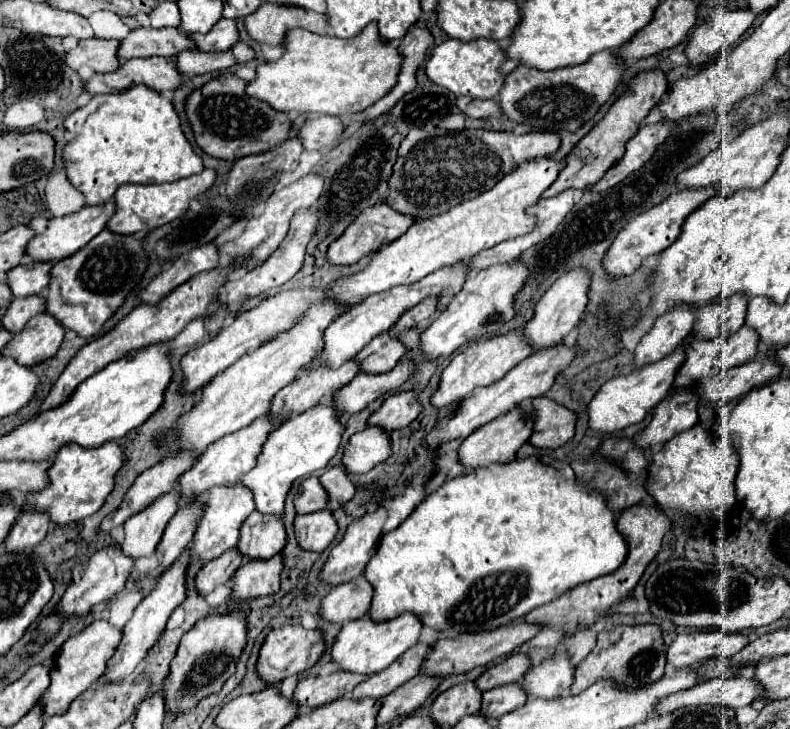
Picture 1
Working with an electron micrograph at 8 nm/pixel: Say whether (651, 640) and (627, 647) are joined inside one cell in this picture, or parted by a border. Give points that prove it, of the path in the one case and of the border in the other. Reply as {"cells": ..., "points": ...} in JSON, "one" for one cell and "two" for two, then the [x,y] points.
{"cells":"one","points":[[647,641]]}

